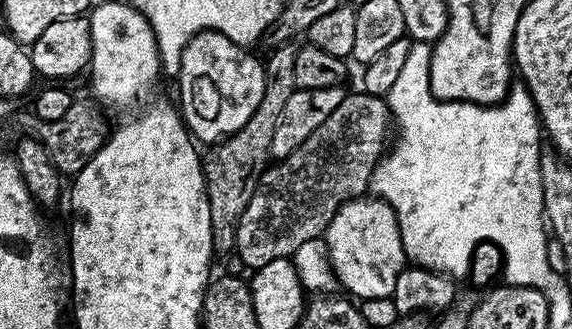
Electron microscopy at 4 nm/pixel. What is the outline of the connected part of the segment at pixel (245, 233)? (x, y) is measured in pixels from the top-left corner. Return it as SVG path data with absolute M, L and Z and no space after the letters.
M364 93L346 94L343 101L339 101L339 109L335 109L335 113L331 113L331 117L327 117L327 121L323 121L323 125L319 125L319 129L315 129L315 133L311 133L311 137L307 137L307 141L303 141L303 145L299 145L299 149L295 149L286 159L274 162L272 165L266 166L260 172L259 178L256 180L253 188L253 196L247 205L247 209L243 213L243 217L237 222L237 245L235 255L238 255L243 262L249 266L249 269L256 269L267 265L267 261L275 261L276 259L288 259L293 256L295 249L299 249L299 245L303 245L303 241L311 241L324 236L325 231L329 227L331 217L335 217L335 213L345 203L351 199L364 196L370 190L373 181L373 170L377 168L377 164L381 162L387 151L387 143L385 147L385 138L391 135L391 116L389 113L389 104L380 95L366 95Z

